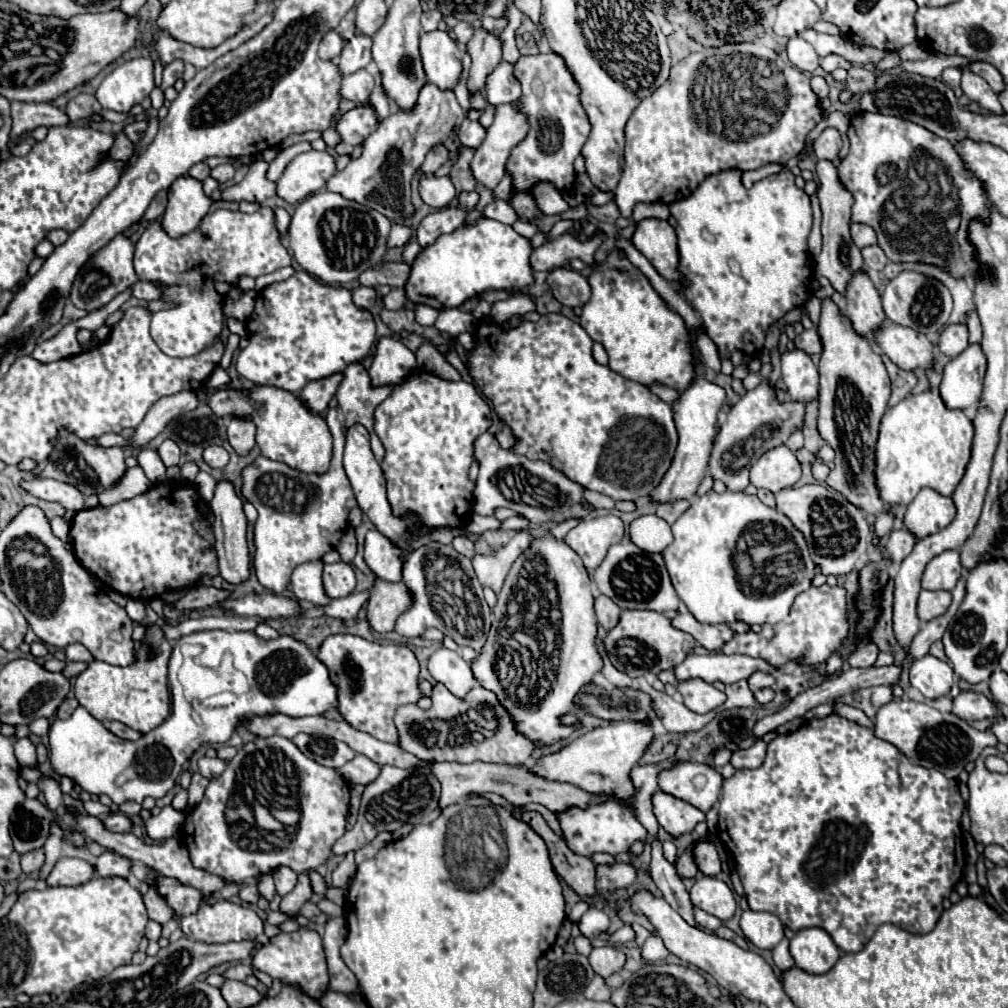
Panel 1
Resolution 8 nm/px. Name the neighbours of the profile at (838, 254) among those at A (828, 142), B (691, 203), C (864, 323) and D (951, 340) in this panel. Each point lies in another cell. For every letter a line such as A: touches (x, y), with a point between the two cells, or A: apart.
A: touches (827, 159)
B: touches (811, 266)
C: touches (850, 278)
D: apart

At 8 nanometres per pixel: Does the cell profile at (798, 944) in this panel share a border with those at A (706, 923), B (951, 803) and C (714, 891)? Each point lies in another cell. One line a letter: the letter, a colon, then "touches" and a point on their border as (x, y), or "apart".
A: apart
B: touches (826, 933)
C: apart

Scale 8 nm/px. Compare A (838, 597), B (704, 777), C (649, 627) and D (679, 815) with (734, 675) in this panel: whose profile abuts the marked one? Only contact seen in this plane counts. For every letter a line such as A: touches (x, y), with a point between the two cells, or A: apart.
A: touches (751, 656)
B: apart
C: touches (682, 660)
D: apart

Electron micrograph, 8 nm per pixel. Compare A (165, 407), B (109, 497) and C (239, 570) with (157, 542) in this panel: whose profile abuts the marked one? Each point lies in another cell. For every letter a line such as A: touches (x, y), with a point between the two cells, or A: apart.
A: apart
B: touches (125, 500)
C: touches (213, 541)

